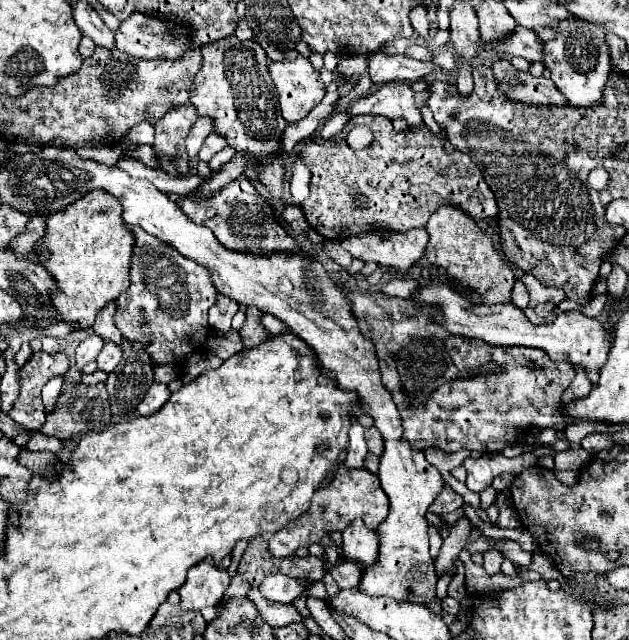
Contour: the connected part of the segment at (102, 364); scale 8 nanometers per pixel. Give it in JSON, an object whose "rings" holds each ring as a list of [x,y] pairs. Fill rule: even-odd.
{"rings":[[[105,341],[101,353],[97,355],[99,369],[105,371],[105,373],[111,373],[117,367],[119,361],[121,361],[121,349],[113,341]]]}

